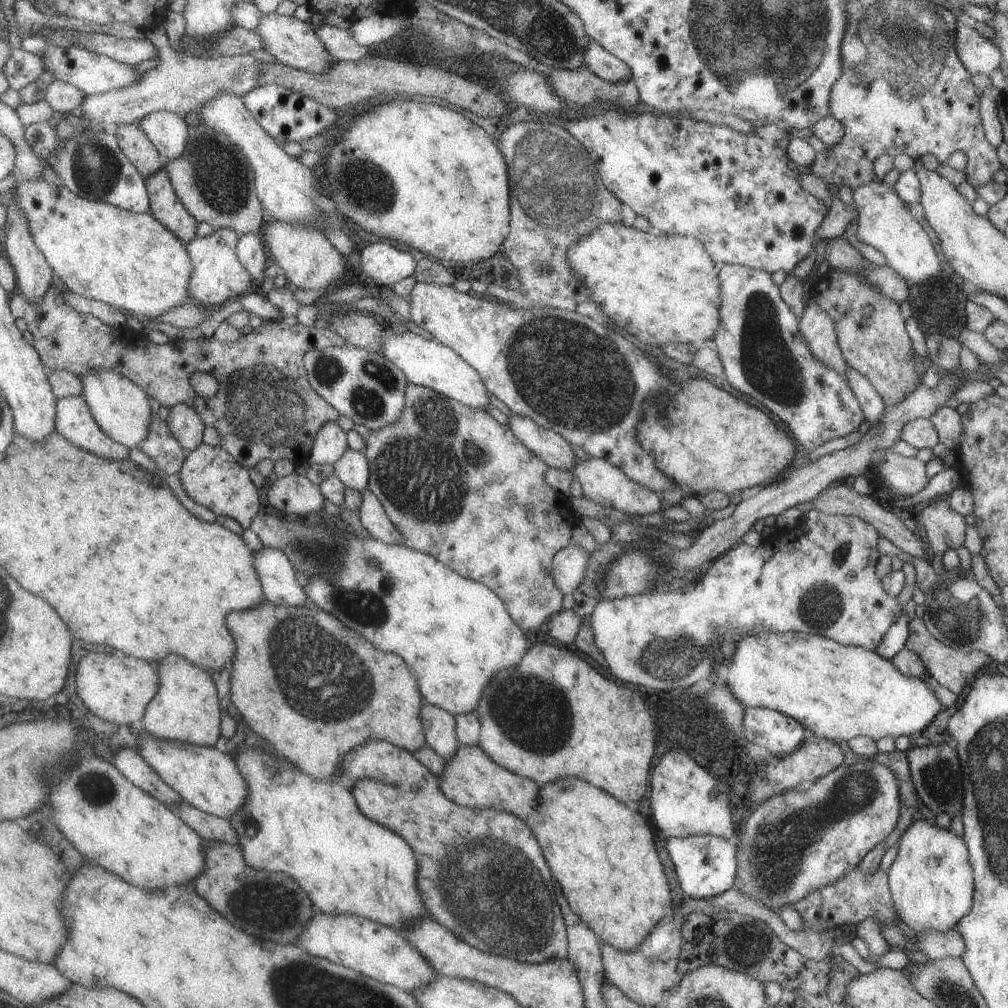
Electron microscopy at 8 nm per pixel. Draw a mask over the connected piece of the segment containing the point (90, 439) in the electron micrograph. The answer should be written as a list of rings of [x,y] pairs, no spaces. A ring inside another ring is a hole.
[[[69,396],[58,400],[57,429],[73,444],[115,461],[130,459],[132,450],[112,440],[101,429],[86,397]]]

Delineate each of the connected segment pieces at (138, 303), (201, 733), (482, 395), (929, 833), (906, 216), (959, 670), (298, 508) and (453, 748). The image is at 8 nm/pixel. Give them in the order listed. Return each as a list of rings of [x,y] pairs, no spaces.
[[[42,179],[17,188],[21,209],[26,213],[37,247],[52,265],[60,284],[70,291],[115,306],[144,322],[159,322],[170,309],[191,302],[194,265],[188,246],[151,213],[135,213],[110,203],[89,201],[65,186],[57,187]]]
[[[167,656],[161,664],[161,685],[157,696],[148,705],[145,717],[138,724],[140,731],[157,739],[178,741],[207,747],[217,746],[222,736],[221,706],[216,680],[209,672],[191,664],[181,656]]]
[[[379,318],[384,324],[385,343],[381,352],[388,357],[398,368],[401,368],[408,377],[409,383],[422,385],[439,392],[442,396],[453,399],[464,406],[486,411],[491,405],[491,396],[488,393],[481,374],[463,356],[457,354],[453,348],[435,340],[425,340],[419,334],[409,330],[404,334],[397,334],[391,330],[389,322]]]
[[[919,820],[914,821],[904,831],[896,849],[897,856],[886,873],[896,916],[916,934],[923,933],[927,929],[941,933],[954,929],[957,922],[969,913],[974,890],[968,853],[962,838],[952,834],[950,828],[944,830],[935,824]]]
[[[883,182],[860,185],[852,189],[853,202],[858,215],[855,237],[863,245],[879,251],[891,268],[907,286],[919,286],[941,274],[942,267],[932,243],[924,229],[915,221],[905,204],[897,197],[891,186]]]
[[[914,618],[908,622],[909,637],[905,642],[904,647],[909,651],[912,651],[914,655],[919,656],[926,673],[930,675],[932,679],[935,679],[937,683],[947,690],[951,691],[953,694],[958,695],[963,692],[965,684],[967,682],[974,680],[975,675],[983,666],[987,668],[988,664],[992,662],[989,656],[986,656],[980,651],[972,651],[969,653],[958,652],[955,648],[949,648],[949,646],[944,646],[930,635],[929,630],[926,630],[924,623],[919,618]]]
[[[295,473],[278,477],[266,495],[269,504],[275,509],[296,516],[321,512],[327,499],[321,485],[314,484],[306,475]]]
[[[425,702],[422,720],[427,744],[445,761],[453,761],[460,750],[456,717],[443,708]]]

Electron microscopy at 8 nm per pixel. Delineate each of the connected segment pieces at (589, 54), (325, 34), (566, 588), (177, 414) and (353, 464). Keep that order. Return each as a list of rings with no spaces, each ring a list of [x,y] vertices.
[[[590,40],[585,50],[584,67],[607,83],[629,81],[631,77],[627,64],[618,60],[593,40]]]
[[[323,26],[317,29],[318,36],[336,58],[336,61],[359,61],[371,55],[371,48],[362,46],[350,30],[341,30],[337,26]]]
[[[567,546],[554,559],[553,575],[557,587],[566,594],[574,595],[581,586],[590,554],[579,546]]]
[[[184,403],[176,405],[171,408],[167,422],[187,454],[203,443],[203,432],[207,426],[195,408]]]
[[[350,449],[335,465],[336,476],[347,486],[357,491],[365,491],[370,484],[371,464],[361,453]]]

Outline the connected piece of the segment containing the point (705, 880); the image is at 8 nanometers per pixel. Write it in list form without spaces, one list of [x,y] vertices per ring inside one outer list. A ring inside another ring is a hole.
[[[690,835],[684,838],[670,837],[666,849],[677,875],[683,896],[690,898],[715,897],[734,887],[736,878],[736,846],[734,840],[712,835]]]

